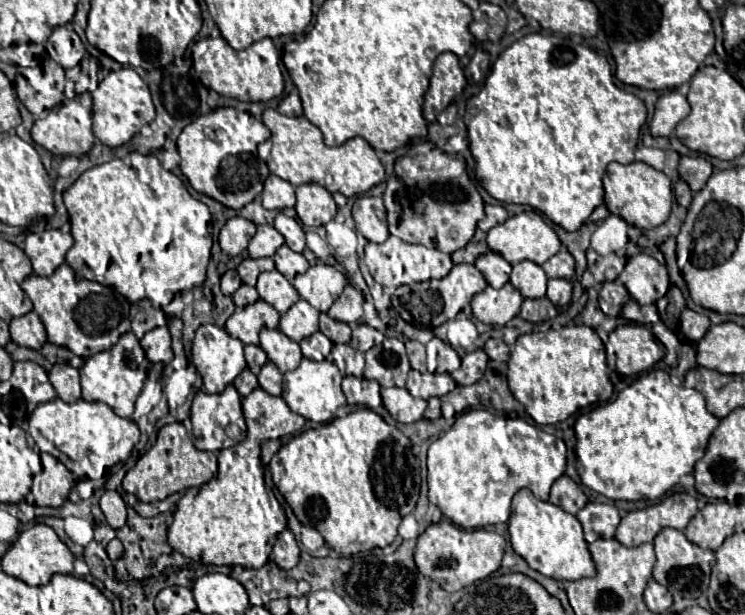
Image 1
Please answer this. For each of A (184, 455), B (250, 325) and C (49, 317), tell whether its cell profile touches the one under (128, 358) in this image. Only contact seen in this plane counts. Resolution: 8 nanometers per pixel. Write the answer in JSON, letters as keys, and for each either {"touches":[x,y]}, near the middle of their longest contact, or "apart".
{"A":"apart","B":"apart","C":{"touches":[102,351]}}

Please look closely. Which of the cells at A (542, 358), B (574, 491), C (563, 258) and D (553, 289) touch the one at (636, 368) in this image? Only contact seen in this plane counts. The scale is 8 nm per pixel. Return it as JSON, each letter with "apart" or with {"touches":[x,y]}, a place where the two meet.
{"A":{"touches":[611,382]},"B":"apart","C":"apart","D":"apart"}

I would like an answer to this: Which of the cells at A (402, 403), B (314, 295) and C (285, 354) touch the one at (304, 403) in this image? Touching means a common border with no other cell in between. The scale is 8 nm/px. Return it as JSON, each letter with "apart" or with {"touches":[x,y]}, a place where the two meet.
{"A":"apart","B":"apart","C":{"touches":[296,366]}}

